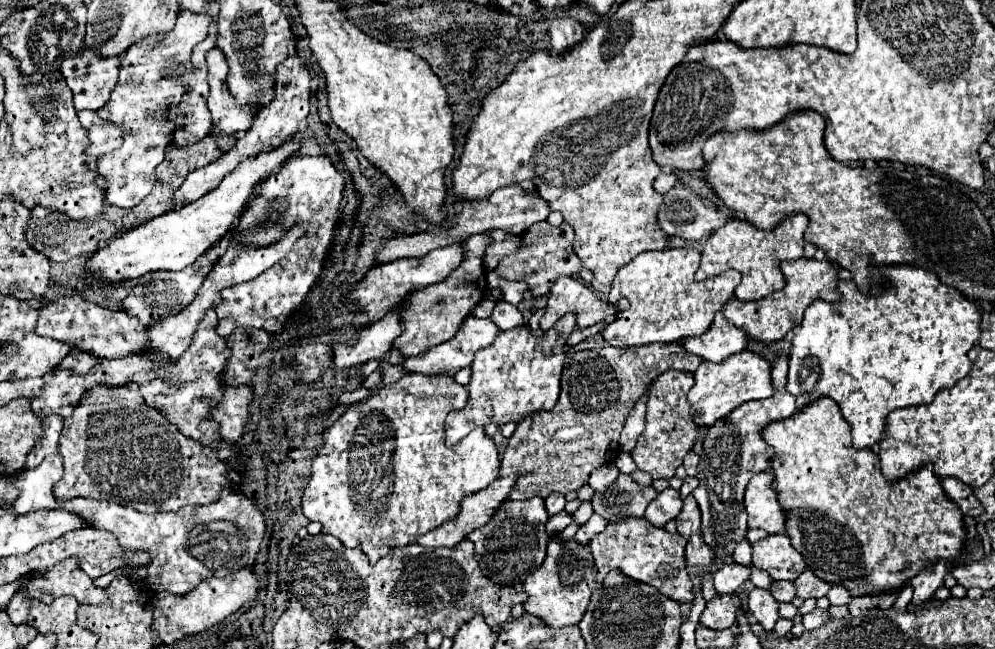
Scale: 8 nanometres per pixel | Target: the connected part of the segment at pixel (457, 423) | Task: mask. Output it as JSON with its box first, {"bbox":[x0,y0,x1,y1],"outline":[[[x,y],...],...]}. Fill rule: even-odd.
{"bbox":[446,312,576,446],"outline":[[[568,312],[556,322],[556,326],[552,330],[548,330],[548,334],[536,336],[528,324],[522,324],[522,326],[516,326],[512,330],[500,332],[496,336],[494,344],[478,350],[476,358],[470,366],[472,368],[472,378],[468,384],[470,398],[462,410],[452,410],[446,418],[446,442],[448,442],[448,446],[456,444],[460,438],[464,438],[468,432],[472,432],[478,426],[486,426],[490,422],[502,426],[510,420],[518,422],[536,410],[552,410],[552,406],[556,404],[556,398],[560,394],[560,374],[562,374],[564,360],[566,360],[564,344],[568,340],[568,334],[574,328],[576,328],[576,316],[572,312]]]}

